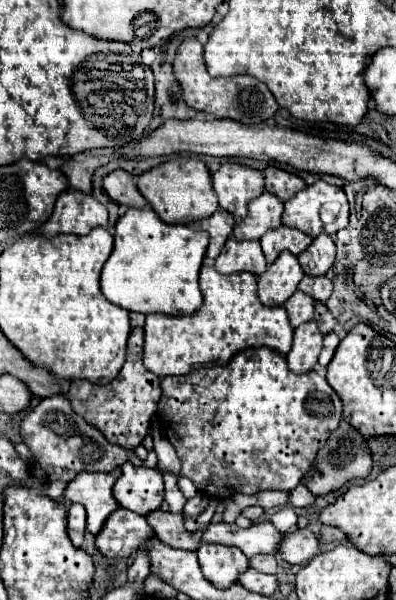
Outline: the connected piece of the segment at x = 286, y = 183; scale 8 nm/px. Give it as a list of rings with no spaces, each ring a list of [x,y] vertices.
[[[266,167],[264,177],[266,177],[266,189],[272,191],[282,201],[292,199],[306,185],[302,177],[298,177],[294,173],[288,173],[280,167]]]

